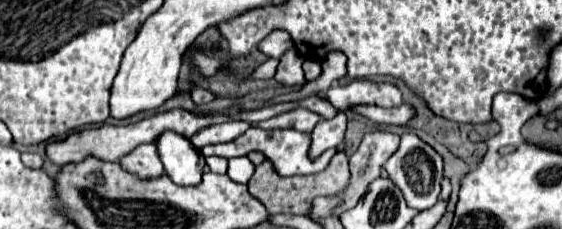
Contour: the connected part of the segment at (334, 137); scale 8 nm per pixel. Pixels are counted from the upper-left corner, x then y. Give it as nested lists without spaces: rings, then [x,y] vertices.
[[[336,114],[332,120],[320,120],[310,134],[310,156],[316,158],[328,148],[336,148],[344,140],[346,114]]]

